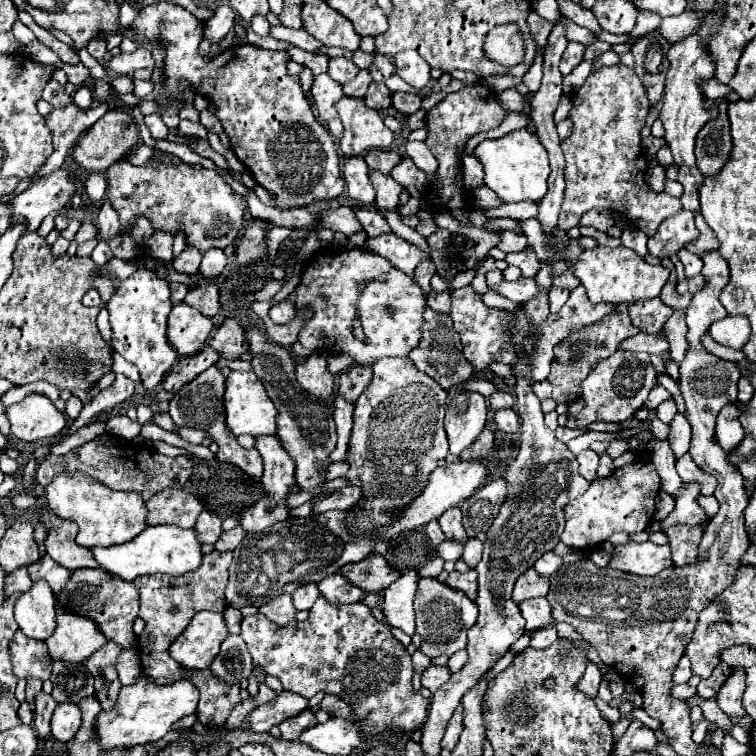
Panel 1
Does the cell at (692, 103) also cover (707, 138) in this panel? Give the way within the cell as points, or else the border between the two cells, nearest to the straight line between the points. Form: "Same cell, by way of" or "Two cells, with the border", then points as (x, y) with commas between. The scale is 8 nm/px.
Two cells, with the border (704, 177), (696, 165), (694, 153), (696, 137), (709, 120), (716, 118)

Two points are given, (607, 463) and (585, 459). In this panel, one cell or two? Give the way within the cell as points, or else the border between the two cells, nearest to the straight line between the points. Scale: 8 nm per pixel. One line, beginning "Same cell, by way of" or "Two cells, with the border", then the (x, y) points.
Two cells, with the border (598, 477), (597, 470), (600, 464), (600, 455)

